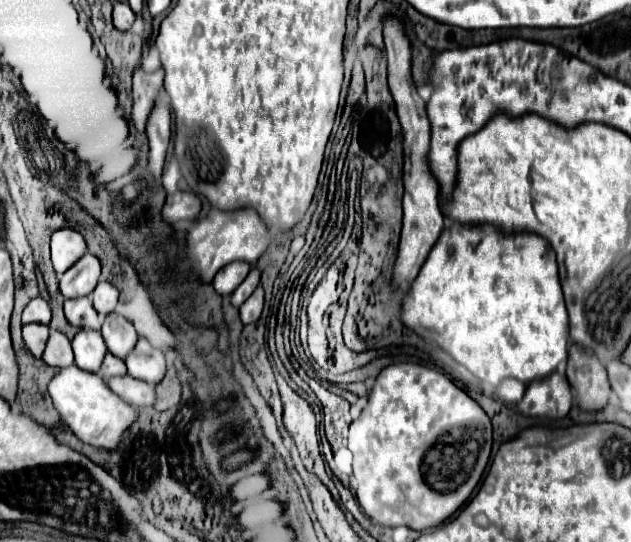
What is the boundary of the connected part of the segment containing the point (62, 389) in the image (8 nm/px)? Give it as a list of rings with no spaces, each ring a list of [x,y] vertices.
[[[78,366],[60,368],[48,384],[48,394],[64,424],[82,442],[98,448],[116,448],[116,444],[122,440],[122,434],[136,420],[136,408],[132,408],[120,396],[116,396],[98,374],[80,370]]]

